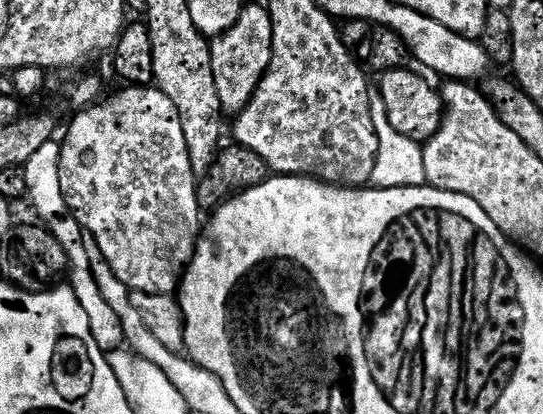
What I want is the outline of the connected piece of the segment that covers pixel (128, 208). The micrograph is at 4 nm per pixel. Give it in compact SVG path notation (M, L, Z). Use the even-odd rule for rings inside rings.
M128 85L126 88L121 88L115 95L104 97L102 100L95 103L94 106L88 106L86 110L80 110L74 116L75 119L71 122L71 127L67 130L67 135L61 138L61 192L65 196L65 204L70 208L75 216L76 222L83 227L84 231L89 235L90 241L97 244L97 248L101 252L103 259L109 264L109 268L113 268L113 272L117 276L117 280L121 280L126 284L128 290L137 292L153 292L154 294L175 294L179 287L183 285L183 276L187 273L187 265L193 260L195 255L195 246L199 243L201 237L201 222L199 226L199 217L201 211L199 201L197 200L197 175L191 168L189 160L189 148L185 148L185 132L181 132L181 116L177 112L177 108L173 108L173 100L169 100L169 96L165 96L157 88L148 88L146 86Z

